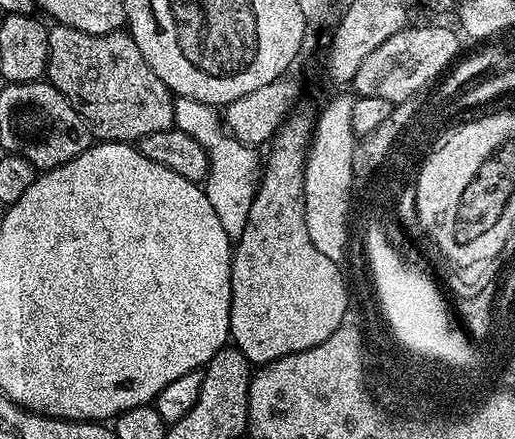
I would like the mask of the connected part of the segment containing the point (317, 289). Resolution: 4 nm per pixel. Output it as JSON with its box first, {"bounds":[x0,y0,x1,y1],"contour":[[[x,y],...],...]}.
{"bounds":[230,116,348,366],"contour":[[[287,116],[269,142],[270,154],[265,154],[260,169],[260,184],[252,199],[248,219],[240,240],[233,246],[230,259],[232,307],[230,308],[230,341],[249,359],[251,366],[271,365],[284,355],[316,347],[335,333],[347,320],[346,297],[348,281],[339,262],[320,255],[312,239],[308,239],[304,171],[306,150],[312,136],[311,118]]]}

